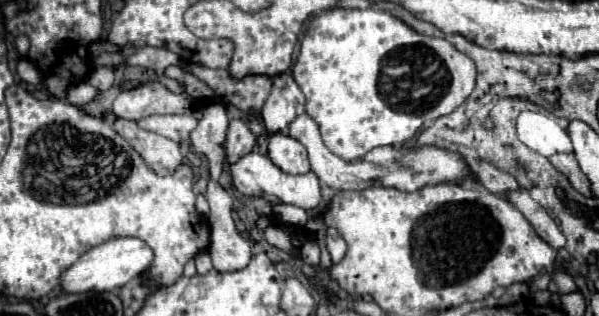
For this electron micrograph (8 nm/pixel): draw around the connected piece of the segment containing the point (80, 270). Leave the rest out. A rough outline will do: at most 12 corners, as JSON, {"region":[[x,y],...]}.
{"region":[[111,238],[61,276],[65,292],[109,292],[153,262],[139,238]]}

